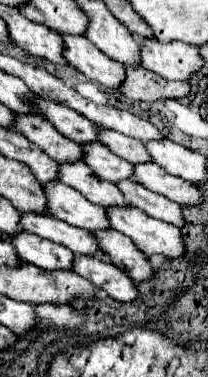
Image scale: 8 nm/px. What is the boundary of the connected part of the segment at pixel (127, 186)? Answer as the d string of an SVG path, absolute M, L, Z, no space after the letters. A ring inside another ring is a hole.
M119 180L117 188L123 192L125 202L147 212L151 218L175 224L181 228L183 224L183 214L181 214L181 206L157 192L147 190L145 186L141 186L139 182L133 180Z

